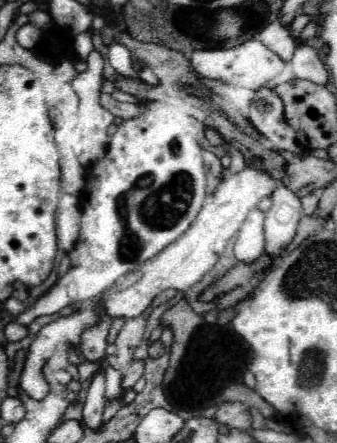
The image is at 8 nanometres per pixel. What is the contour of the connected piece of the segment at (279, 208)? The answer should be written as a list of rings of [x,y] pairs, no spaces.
[[[282,182],[272,192],[272,208],[266,212],[266,252],[272,258],[282,256],[286,246],[296,234],[296,226],[302,218],[300,198]]]

